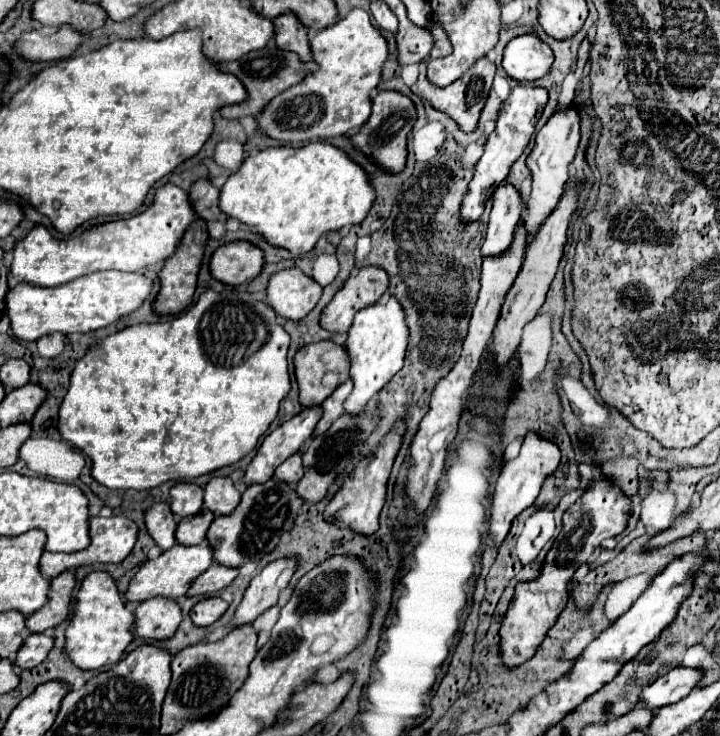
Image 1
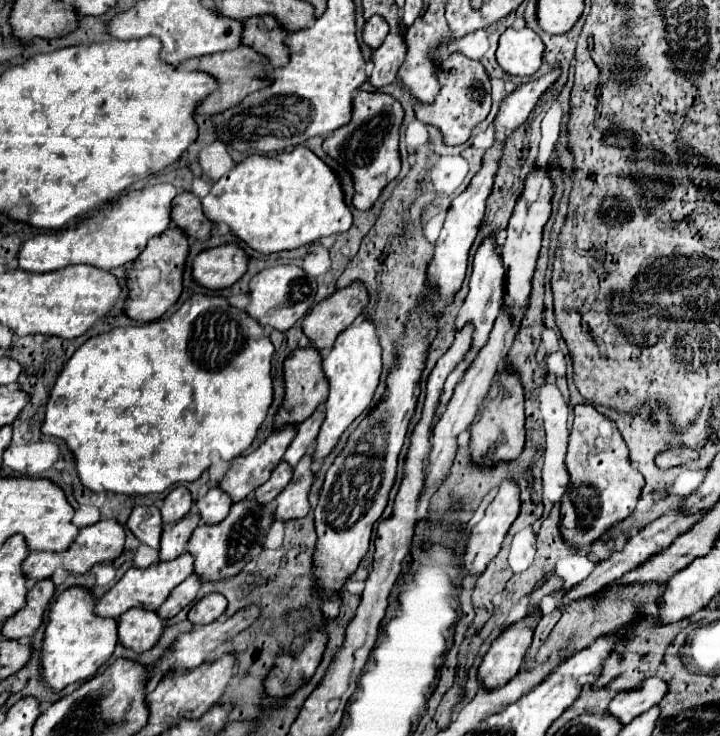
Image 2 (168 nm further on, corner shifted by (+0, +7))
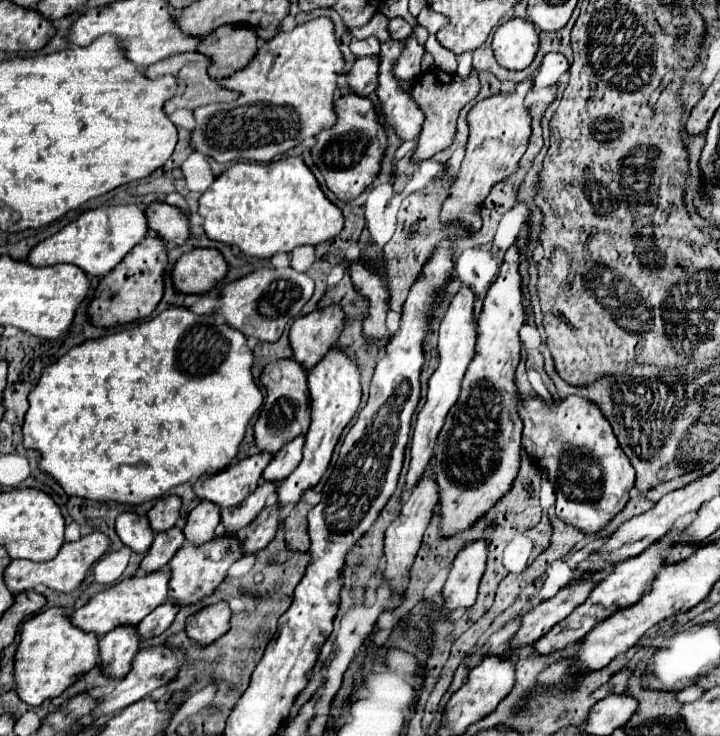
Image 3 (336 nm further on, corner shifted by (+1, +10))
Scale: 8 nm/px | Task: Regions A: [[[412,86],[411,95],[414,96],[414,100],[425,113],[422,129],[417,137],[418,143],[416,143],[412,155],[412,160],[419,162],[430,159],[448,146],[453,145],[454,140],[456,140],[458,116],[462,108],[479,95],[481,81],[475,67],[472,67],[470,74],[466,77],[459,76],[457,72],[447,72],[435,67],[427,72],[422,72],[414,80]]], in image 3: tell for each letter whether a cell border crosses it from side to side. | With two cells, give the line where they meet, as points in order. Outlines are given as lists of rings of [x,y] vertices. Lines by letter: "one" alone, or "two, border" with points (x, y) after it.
A: one

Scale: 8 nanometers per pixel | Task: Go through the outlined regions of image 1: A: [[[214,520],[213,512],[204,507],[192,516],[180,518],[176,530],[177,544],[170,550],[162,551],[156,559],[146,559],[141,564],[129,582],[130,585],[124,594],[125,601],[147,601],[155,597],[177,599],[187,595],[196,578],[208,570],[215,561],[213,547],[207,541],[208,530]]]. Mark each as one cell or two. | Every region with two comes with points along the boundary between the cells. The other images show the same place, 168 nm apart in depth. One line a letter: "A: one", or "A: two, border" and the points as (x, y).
A: two, border (207, 542), (190, 545), (177, 543)

